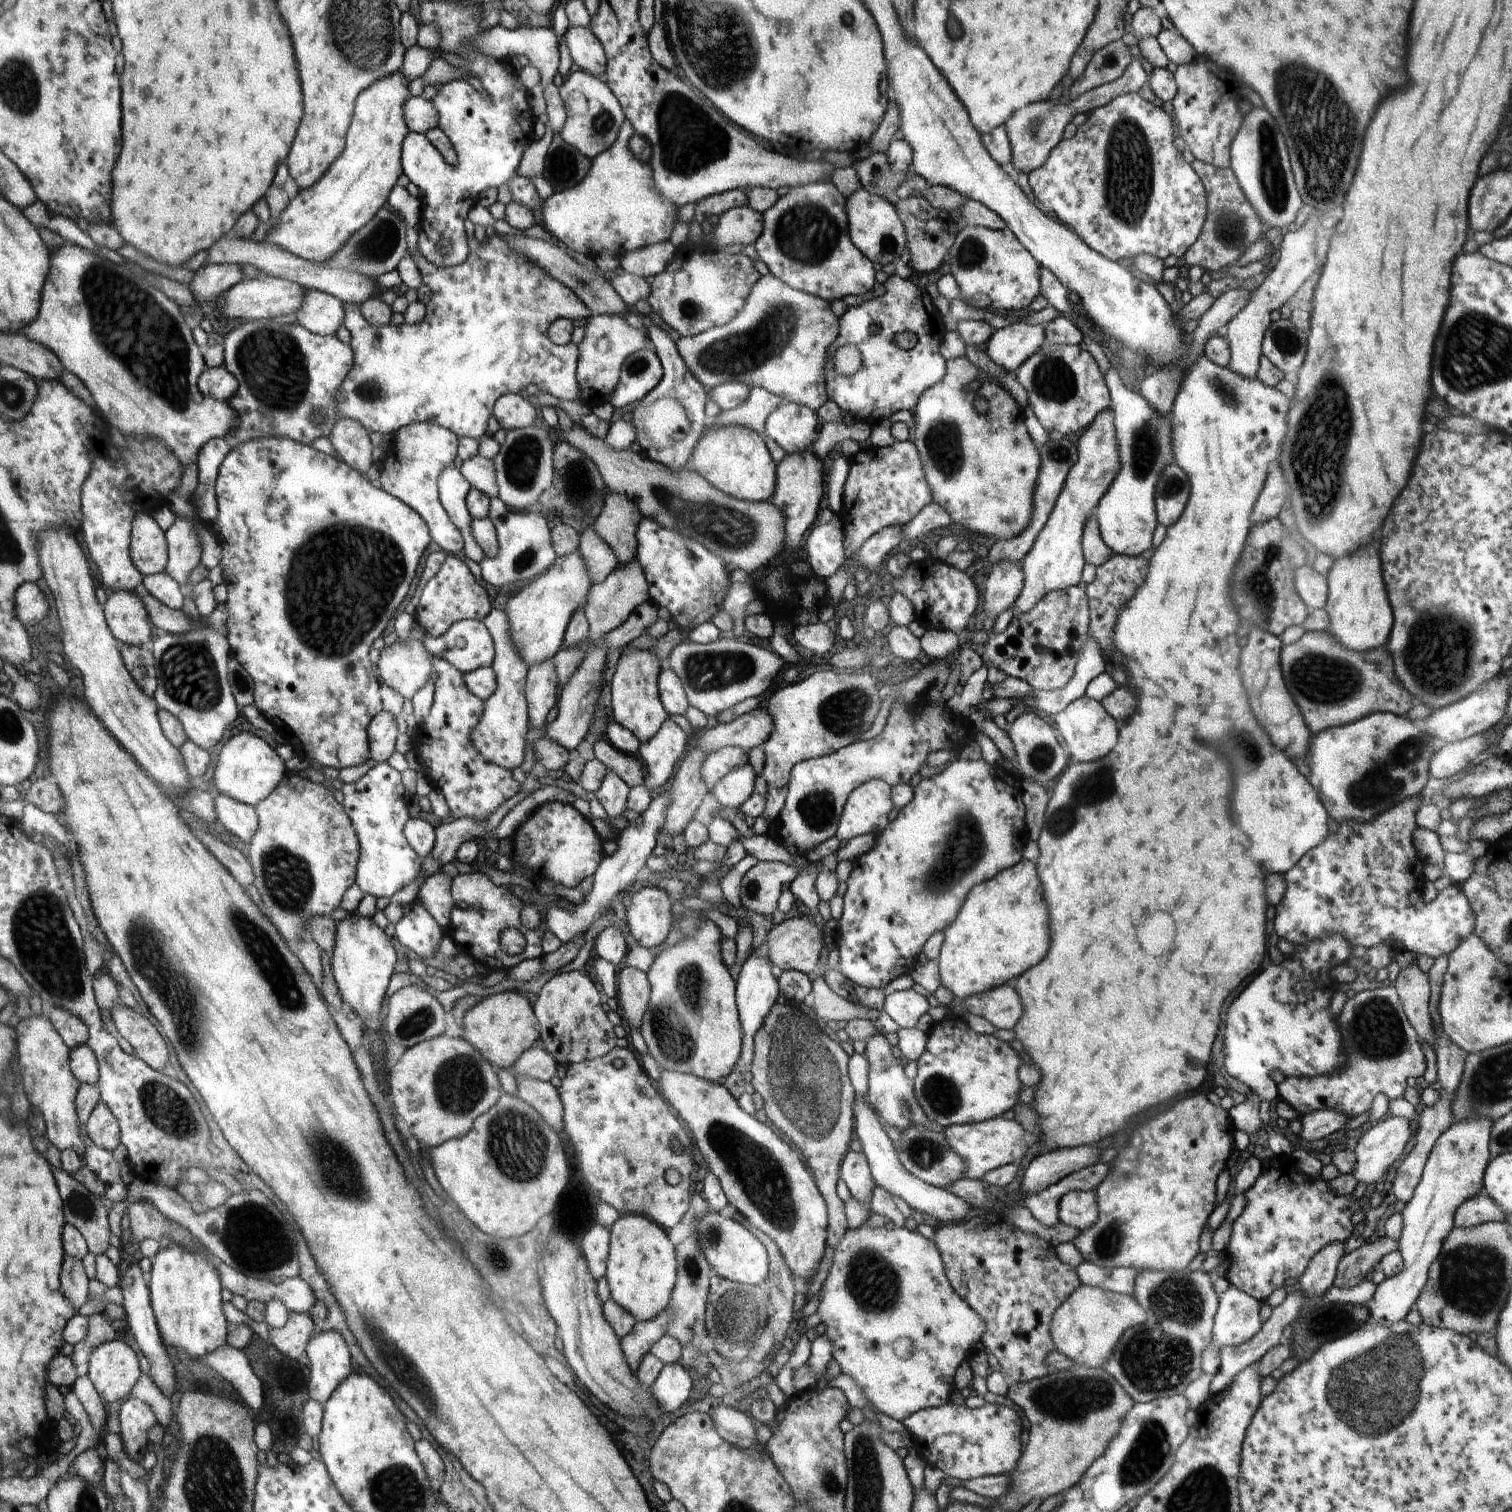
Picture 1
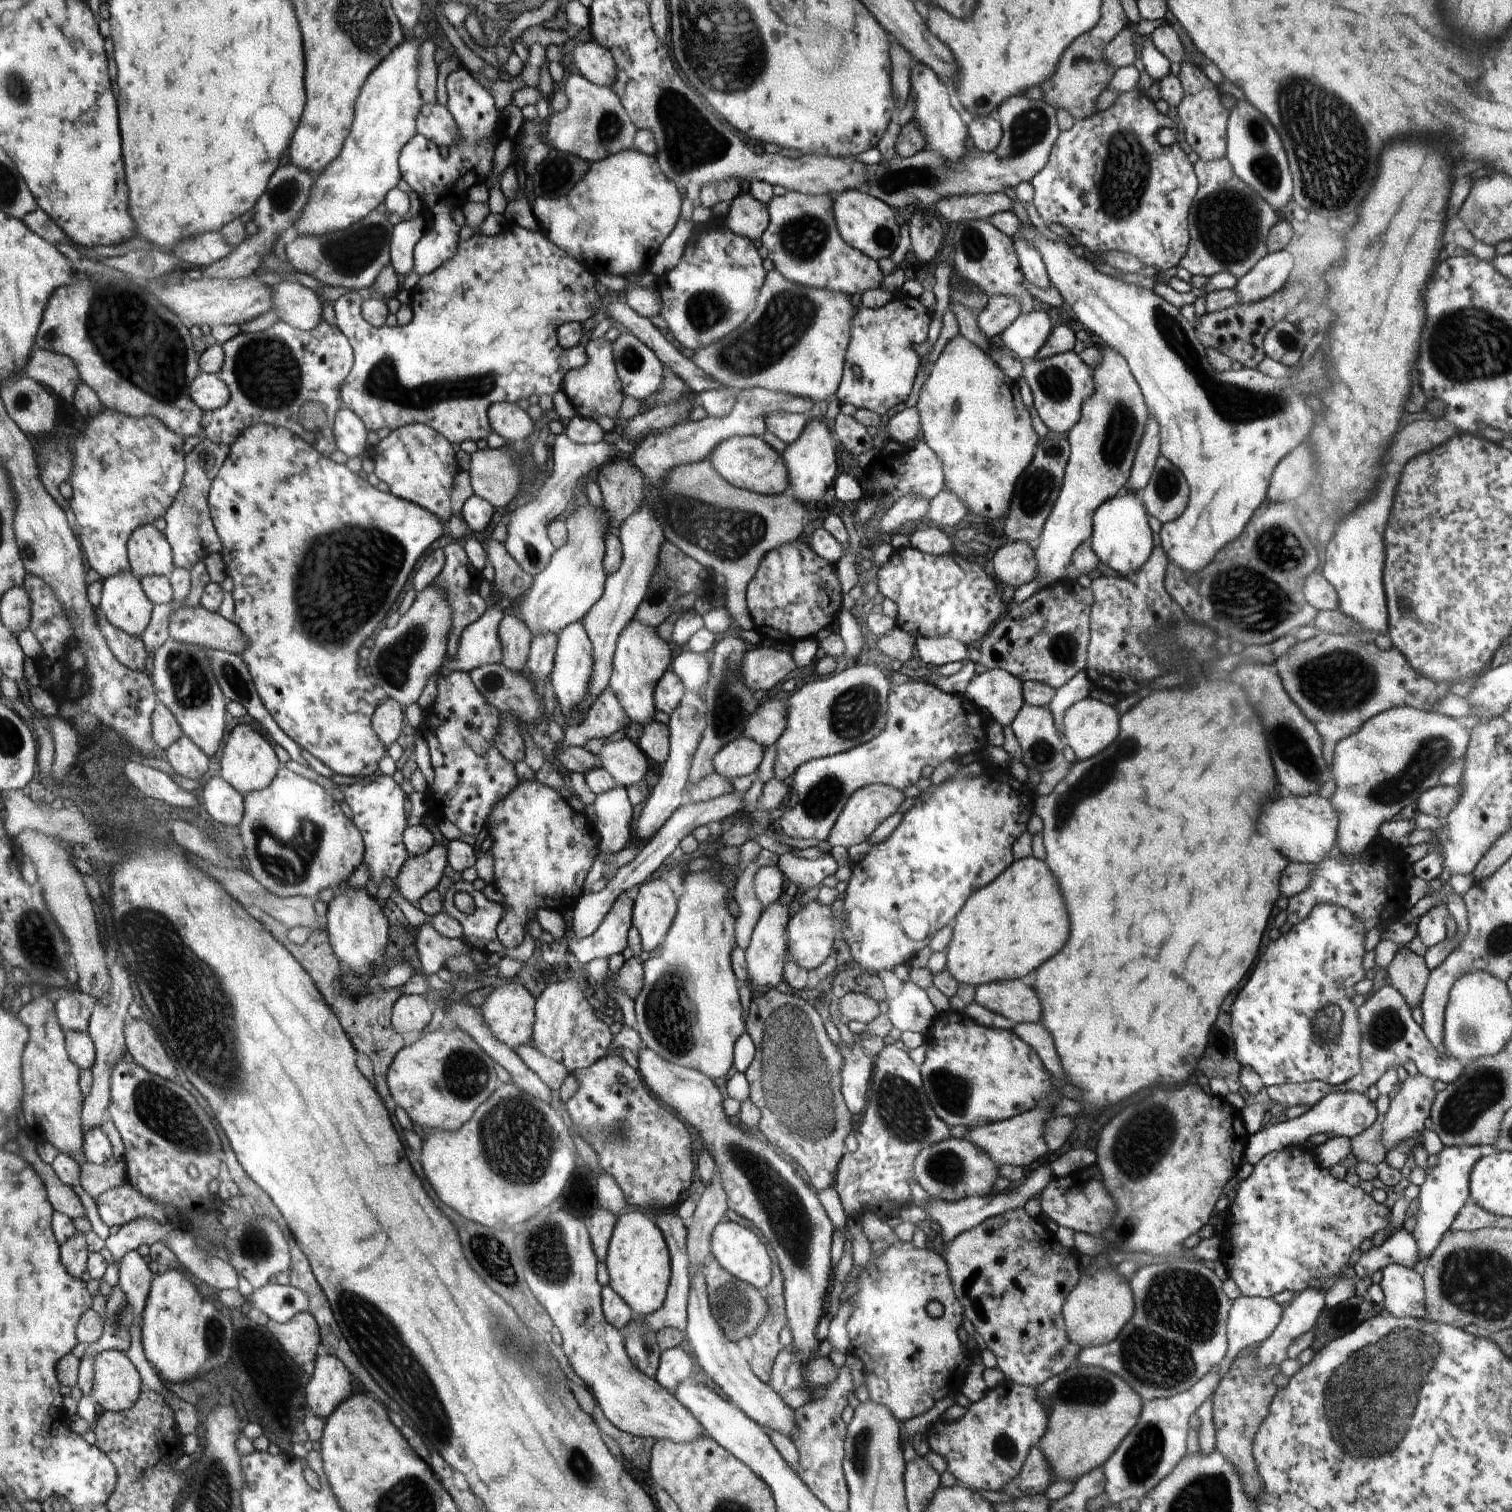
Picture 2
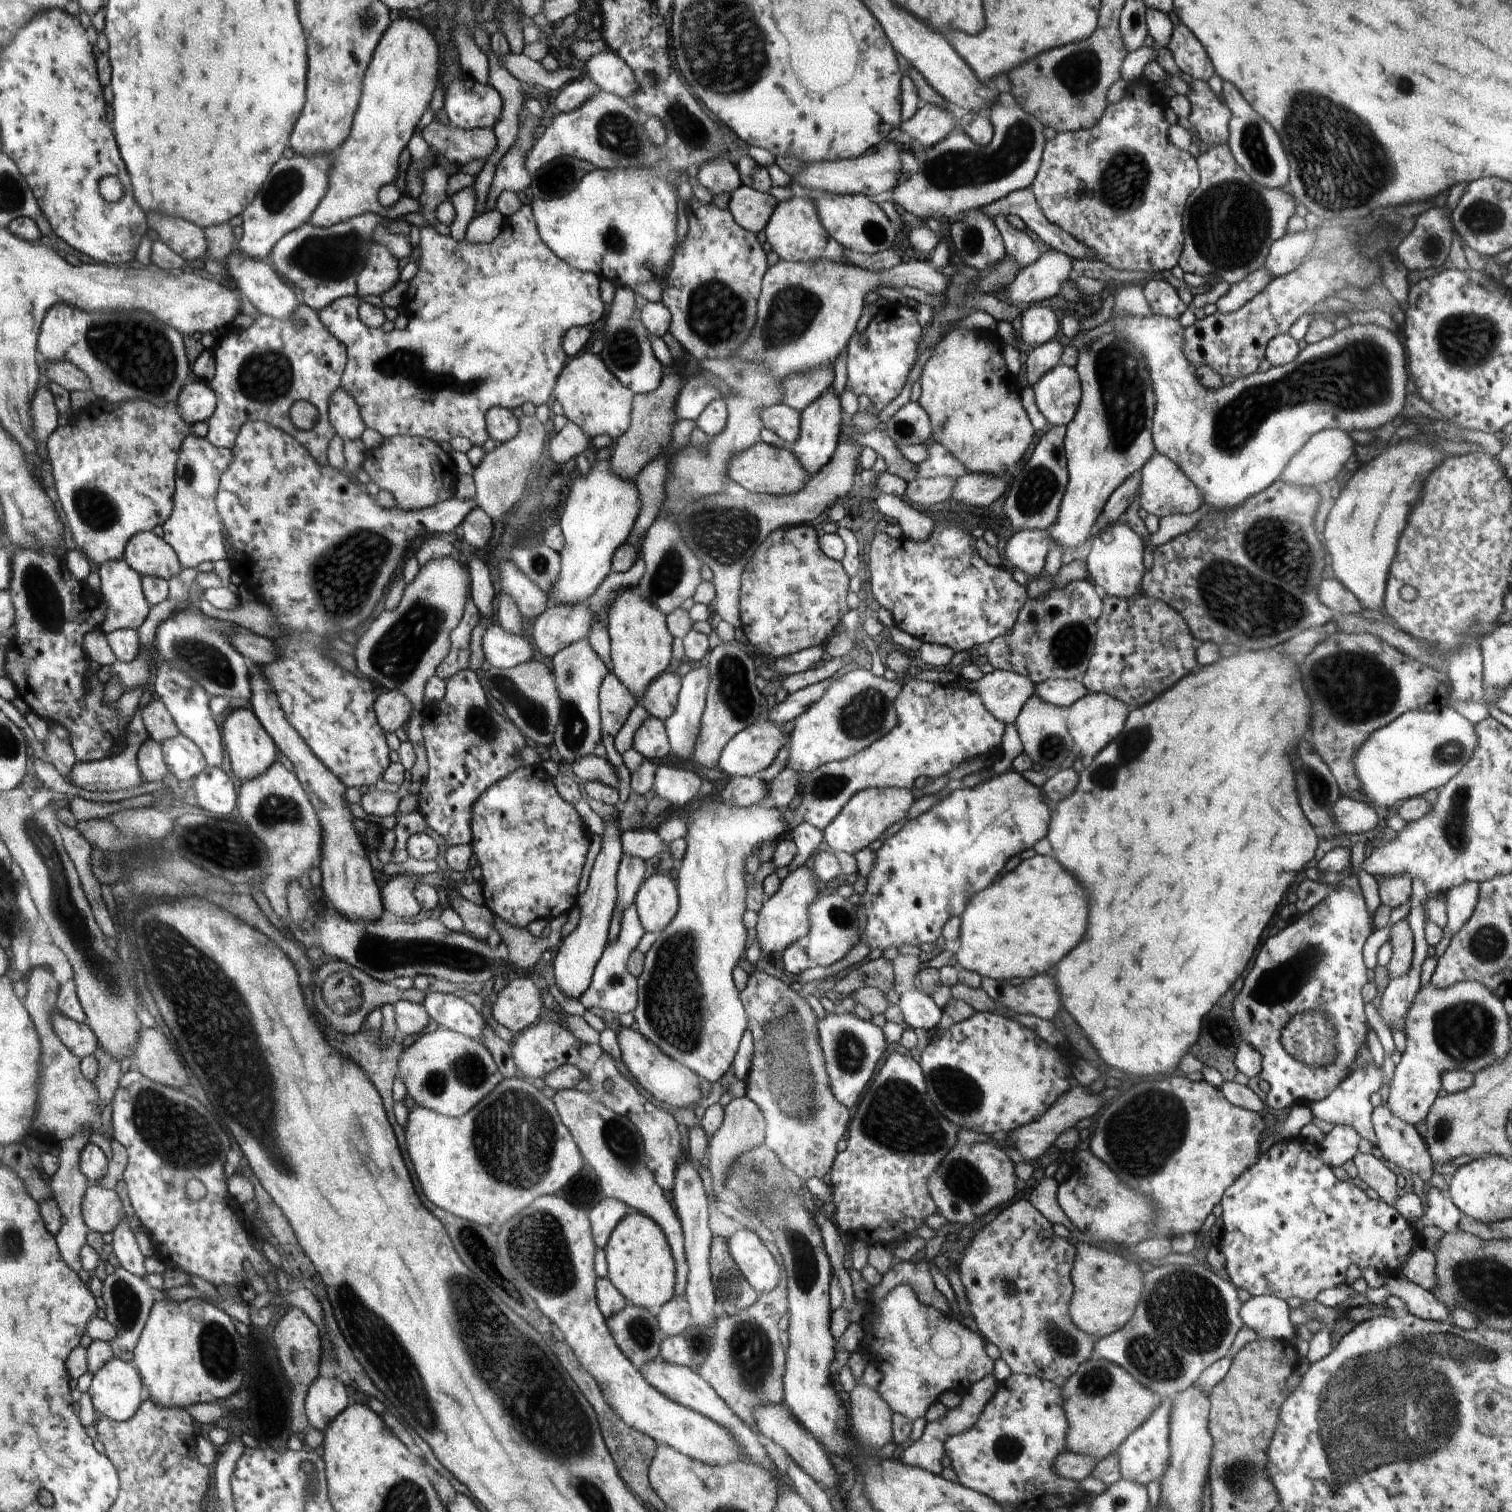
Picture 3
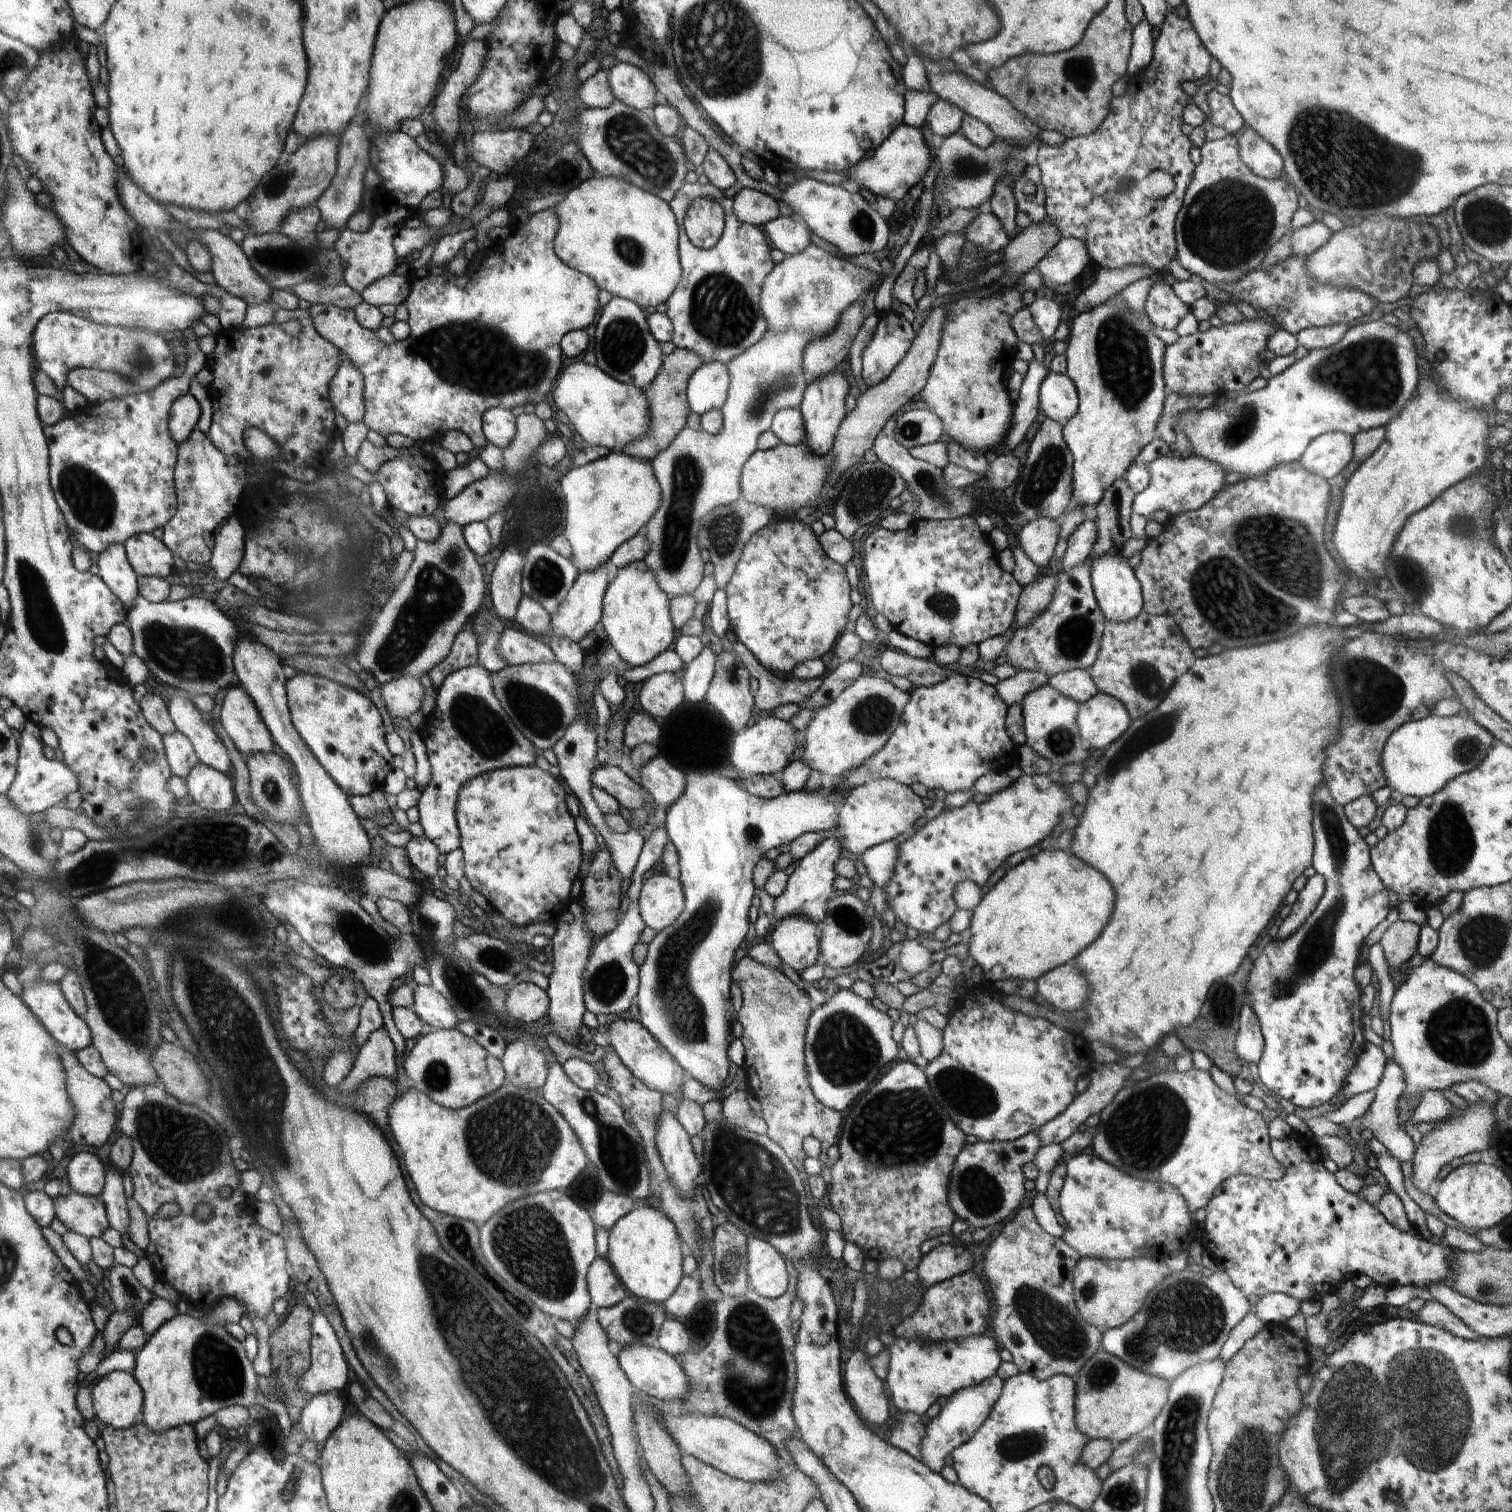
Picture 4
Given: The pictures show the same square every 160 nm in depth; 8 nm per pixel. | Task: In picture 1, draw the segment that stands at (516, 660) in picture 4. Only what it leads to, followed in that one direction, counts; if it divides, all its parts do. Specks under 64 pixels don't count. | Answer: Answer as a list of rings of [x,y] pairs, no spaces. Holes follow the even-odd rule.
[[[463,619],[452,624],[443,636],[426,637],[426,648],[434,656],[446,656],[462,674],[491,667],[495,658],[492,636],[482,621]]]

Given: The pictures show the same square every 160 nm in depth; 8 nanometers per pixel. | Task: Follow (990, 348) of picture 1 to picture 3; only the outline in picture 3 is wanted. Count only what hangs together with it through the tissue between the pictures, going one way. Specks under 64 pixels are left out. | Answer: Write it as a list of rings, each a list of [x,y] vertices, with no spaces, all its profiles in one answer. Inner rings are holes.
[[[1032,306],[1021,316],[1021,329],[1017,333],[1018,346],[1042,345],[1055,339],[1060,327],[1055,312],[1046,306]]]

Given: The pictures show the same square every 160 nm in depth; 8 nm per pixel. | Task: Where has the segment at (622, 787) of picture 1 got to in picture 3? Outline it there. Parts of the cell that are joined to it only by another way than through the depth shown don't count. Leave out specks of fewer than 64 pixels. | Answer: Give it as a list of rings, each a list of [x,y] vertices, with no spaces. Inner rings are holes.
[[[617,819],[610,820],[610,822],[604,820],[604,825],[604,832],[600,834],[602,846],[590,874],[588,889],[581,898],[582,920],[572,930],[572,934],[563,939],[558,956],[553,958],[557,987],[564,996],[576,998],[576,1000],[585,995],[592,986],[593,973],[605,954],[609,942],[609,926],[613,912],[617,908],[617,874],[620,870],[622,856],[625,855],[621,842],[622,832],[618,830]]]

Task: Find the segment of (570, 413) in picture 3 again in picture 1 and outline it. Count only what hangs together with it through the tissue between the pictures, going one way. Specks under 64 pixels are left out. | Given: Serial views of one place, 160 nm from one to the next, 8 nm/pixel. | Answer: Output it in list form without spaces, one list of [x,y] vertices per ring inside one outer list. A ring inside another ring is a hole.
[[[596,314],[588,319],[588,324],[585,329],[585,335],[577,345],[580,350],[580,363],[577,368],[577,378],[581,382],[583,389],[583,403],[593,409],[597,404],[608,403],[616,390],[617,385],[620,383],[621,370],[624,367],[625,360],[634,354],[634,352],[645,351],[649,346],[652,347],[649,341],[645,328],[634,328],[627,324],[627,315],[606,315]]]

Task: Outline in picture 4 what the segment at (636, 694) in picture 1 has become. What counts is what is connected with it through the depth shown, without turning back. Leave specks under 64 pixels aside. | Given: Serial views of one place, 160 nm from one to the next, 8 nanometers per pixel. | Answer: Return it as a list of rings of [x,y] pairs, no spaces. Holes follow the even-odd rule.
[[[644,559],[626,564],[618,570],[605,593],[604,615],[600,623],[609,639],[609,645],[620,656],[623,668],[644,666],[654,656],[666,652],[676,640],[672,610],[668,610],[668,596],[662,592],[656,574]]]

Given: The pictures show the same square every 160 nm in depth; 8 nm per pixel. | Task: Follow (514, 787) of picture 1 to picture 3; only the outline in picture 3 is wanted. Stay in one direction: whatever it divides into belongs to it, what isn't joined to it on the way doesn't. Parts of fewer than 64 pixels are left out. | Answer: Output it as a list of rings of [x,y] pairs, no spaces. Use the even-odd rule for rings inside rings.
[[[460,670],[445,682],[446,695],[438,702],[438,711],[431,717],[430,726],[422,731],[431,770],[423,782],[419,810],[428,818],[431,828],[446,840],[446,847],[465,846],[472,841],[472,804],[480,794],[484,794],[486,788],[492,788],[506,776],[513,775],[518,768],[523,768],[522,760],[518,760],[518,752],[533,743],[526,739],[526,734],[507,715],[506,720],[498,720],[498,716],[494,716],[494,700],[490,700],[490,692],[486,692],[486,684],[482,684],[482,677],[477,676],[476,671]]]

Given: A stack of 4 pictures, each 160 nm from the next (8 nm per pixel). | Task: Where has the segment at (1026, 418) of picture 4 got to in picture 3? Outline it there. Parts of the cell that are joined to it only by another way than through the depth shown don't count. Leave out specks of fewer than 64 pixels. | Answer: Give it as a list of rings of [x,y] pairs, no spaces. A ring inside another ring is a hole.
[[[1056,339],[1036,346],[1028,352],[1026,376],[1031,386],[1034,386],[1046,372],[1050,372],[1060,363],[1062,352],[1064,352],[1064,347]]]

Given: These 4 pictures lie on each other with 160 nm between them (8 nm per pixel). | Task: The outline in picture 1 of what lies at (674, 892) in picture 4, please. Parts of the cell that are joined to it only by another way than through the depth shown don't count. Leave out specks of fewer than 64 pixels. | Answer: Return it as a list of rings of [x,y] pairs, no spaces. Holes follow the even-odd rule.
[[[642,888],[632,897],[626,906],[626,922],[640,946],[653,948],[666,940],[674,924],[670,908],[670,898],[660,888]]]

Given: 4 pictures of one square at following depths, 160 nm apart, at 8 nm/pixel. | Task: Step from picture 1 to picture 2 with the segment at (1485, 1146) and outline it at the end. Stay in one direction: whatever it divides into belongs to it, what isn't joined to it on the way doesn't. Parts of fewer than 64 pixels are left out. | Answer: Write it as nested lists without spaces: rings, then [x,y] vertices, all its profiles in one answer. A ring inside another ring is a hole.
[[[1470,1144],[1444,1146],[1438,1154],[1436,1165],[1426,1167],[1426,1180],[1420,1185],[1418,1196],[1418,1212],[1414,1216],[1414,1223],[1406,1225],[1416,1240],[1420,1260],[1427,1261],[1428,1257],[1432,1256],[1432,1252],[1442,1242],[1442,1236],[1451,1229],[1455,1216],[1458,1216],[1458,1212],[1470,1199],[1470,1174],[1480,1158],[1482,1158],[1480,1146],[1470,1146]]]

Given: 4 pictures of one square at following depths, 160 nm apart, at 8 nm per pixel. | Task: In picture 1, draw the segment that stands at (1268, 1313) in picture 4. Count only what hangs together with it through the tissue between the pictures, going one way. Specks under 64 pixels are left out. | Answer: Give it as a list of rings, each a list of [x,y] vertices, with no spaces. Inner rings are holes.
[[[1230,1284],[1225,1292],[1218,1295],[1218,1299],[1219,1306],[1213,1319],[1212,1340],[1210,1340],[1210,1346],[1202,1352],[1200,1362],[1200,1368],[1204,1371],[1217,1372],[1221,1364],[1220,1348],[1245,1344],[1263,1327],[1262,1320],[1260,1320],[1262,1302],[1255,1300],[1246,1292],[1242,1292],[1240,1288]]]

